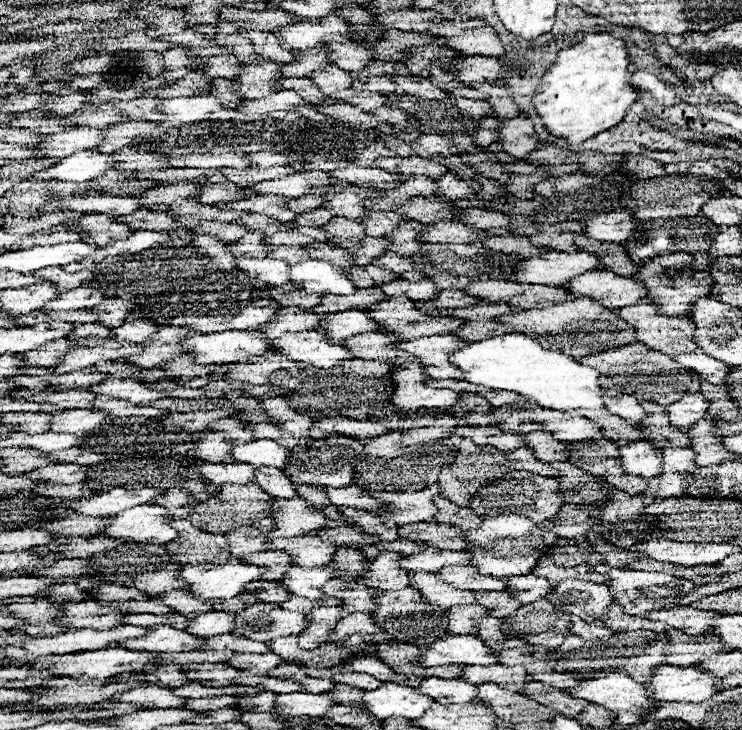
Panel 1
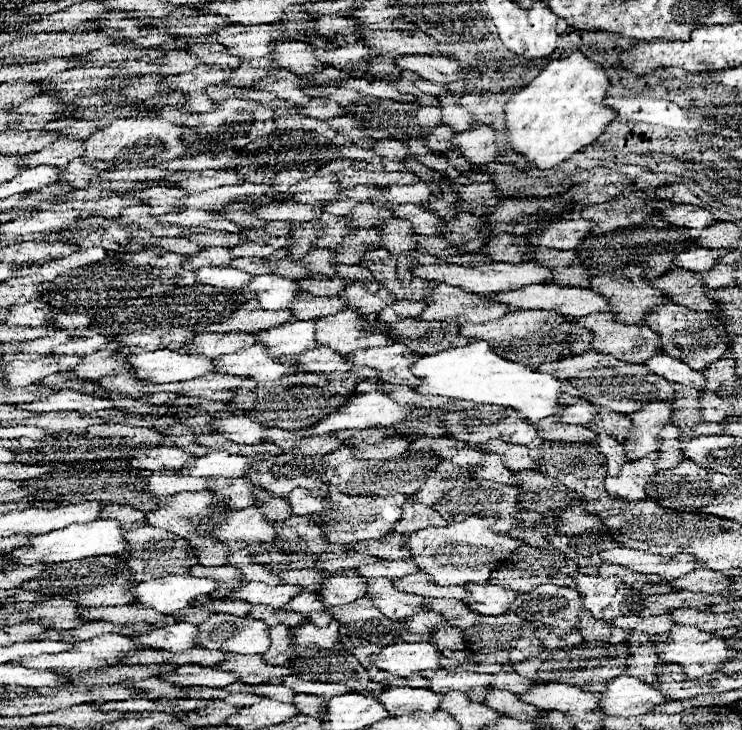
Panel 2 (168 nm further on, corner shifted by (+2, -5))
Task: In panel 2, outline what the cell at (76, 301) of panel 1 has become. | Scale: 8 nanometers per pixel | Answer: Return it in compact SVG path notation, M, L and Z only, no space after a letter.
M30 301L24 305L12 305L10 307L10 317L6 317L6 325L18 325L18 327L38 327L46 325L46 317L52 319L58 315L58 309L50 307L44 301Z

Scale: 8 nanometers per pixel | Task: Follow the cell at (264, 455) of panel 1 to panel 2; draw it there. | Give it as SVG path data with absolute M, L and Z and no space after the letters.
M210 451L200 459L194 459L186 463L180 473L192 475L192 477L242 477L248 469L246 457L242 455L230 455L224 451Z

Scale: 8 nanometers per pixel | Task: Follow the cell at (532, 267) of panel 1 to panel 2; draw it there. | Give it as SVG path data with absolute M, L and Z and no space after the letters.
M436 263L436 265L416 265L412 267L412 273L420 279L426 281L438 281L438 283L446 283L458 289L464 289L468 293L478 293L478 295L486 295L486 293L500 293L506 289L520 289L532 283L542 283L548 275L552 275L552 269L546 269L538 263L484 263L484 265L476 265L476 267L460 267L460 265L448 265L448 263Z

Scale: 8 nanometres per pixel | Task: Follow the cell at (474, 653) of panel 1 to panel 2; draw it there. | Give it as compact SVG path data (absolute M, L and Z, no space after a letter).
M396 643L382 647L380 653L374 653L370 659L380 671L410 677L426 669L438 669L442 653L432 643Z

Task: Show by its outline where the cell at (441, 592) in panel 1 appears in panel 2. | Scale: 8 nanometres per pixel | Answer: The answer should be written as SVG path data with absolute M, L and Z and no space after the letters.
M386 577L368 579L366 597L388 619L410 617L412 613L418 613L418 611L424 609L424 603L422 603L420 595L410 595L410 593L396 591L394 585L392 585L392 579L386 579Z

